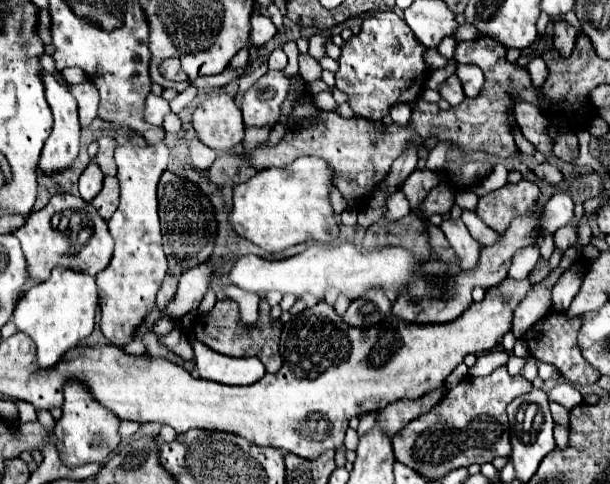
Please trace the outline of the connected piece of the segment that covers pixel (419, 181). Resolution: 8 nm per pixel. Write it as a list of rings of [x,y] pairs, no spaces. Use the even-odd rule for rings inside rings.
[[[417,169],[417,171],[419,173],[413,171],[407,177],[407,181],[401,185],[401,191],[405,193],[407,201],[411,203],[411,209],[417,209],[419,203],[425,199],[425,195],[431,191],[431,187],[441,183],[441,179],[435,171],[429,171],[429,169]]]

